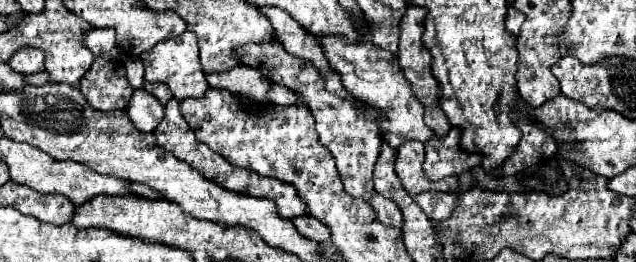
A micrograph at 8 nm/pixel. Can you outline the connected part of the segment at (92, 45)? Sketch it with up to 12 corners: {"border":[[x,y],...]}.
{"border":[[89,29],[83,39],[95,55],[115,47],[113,29]]}

